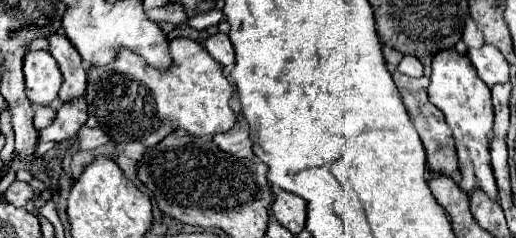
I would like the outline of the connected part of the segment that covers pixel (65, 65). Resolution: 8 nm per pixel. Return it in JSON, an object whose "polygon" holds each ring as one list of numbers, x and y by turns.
{"polygon":[[59,34,47,36,47,42,49,42,49,52,55,58,55,62,63,74,59,98,63,102,67,102,67,100,73,100,77,96,83,96,87,72,83,68,79,52,65,36,59,36]]}

